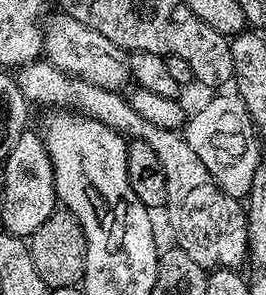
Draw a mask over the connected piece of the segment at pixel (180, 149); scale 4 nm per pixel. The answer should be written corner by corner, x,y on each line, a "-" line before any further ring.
45,60
26,63
17,71
16,81
27,103
39,102
42,106
50,106
46,108
73,110
85,114
87,118
95,118
108,124
127,140
146,142
148,148
152,148
152,152
156,152
156,157
164,168
164,176
168,180
168,196
164,215
166,214
167,220
170,221
170,230
174,233
175,240
173,241
176,246
186,252
196,264
202,266
207,272
220,269
241,271
247,265
250,253
250,228
246,224
246,210
243,203
219,186
218,181
208,172
208,168
204,168
200,156
196,156
196,152
192,152
192,148
179,131
156,128
156,124
148,124
148,120
144,120
144,116
140,116
140,112
136,112
136,108
132,108
129,101
119,91
105,90
96,84
88,84
79,78
71,78
69,74

